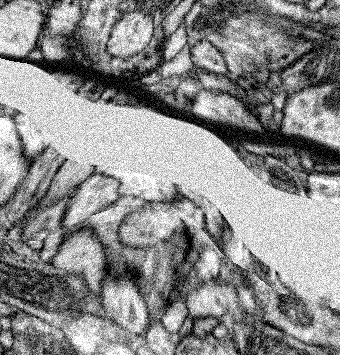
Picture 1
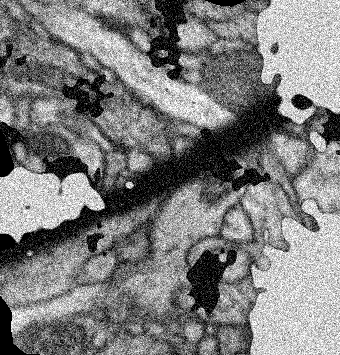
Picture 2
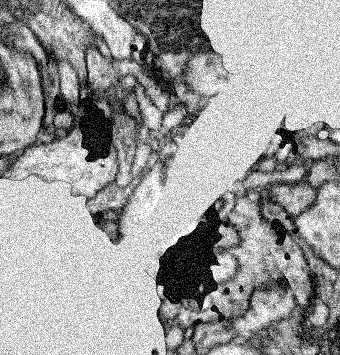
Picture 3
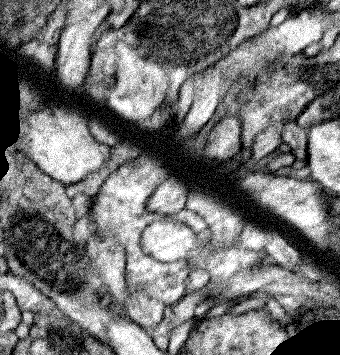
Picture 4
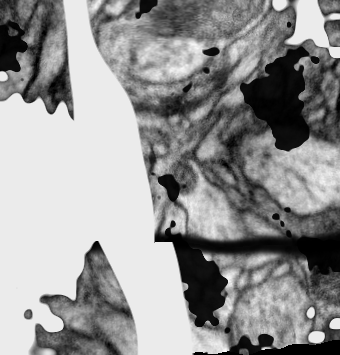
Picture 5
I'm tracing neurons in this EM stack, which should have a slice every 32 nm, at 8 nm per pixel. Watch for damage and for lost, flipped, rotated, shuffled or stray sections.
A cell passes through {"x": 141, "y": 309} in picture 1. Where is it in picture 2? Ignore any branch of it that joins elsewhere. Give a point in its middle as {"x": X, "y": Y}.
{"x": 230, "y": 339}

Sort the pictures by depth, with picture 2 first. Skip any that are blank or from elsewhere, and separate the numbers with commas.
2, 3, 4, 5, 1

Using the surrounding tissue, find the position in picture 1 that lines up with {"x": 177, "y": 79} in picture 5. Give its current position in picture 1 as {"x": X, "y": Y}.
{"x": 133, "y": 53}

